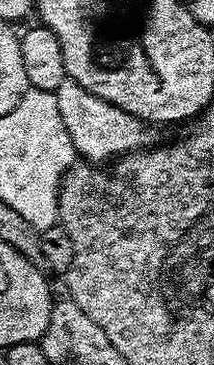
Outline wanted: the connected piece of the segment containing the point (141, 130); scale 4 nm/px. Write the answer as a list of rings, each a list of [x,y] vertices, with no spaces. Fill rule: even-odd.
[[[67,79],[60,83],[56,90],[56,103],[60,107],[60,119],[64,119],[64,127],[74,144],[75,154],[87,162],[106,163],[155,144],[154,133],[150,130],[153,128],[147,122],[128,115],[128,111],[84,91],[84,87],[74,81]]]

